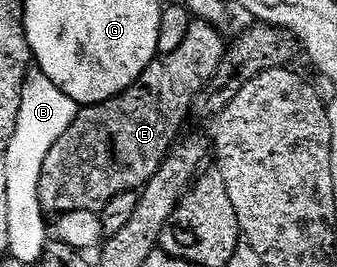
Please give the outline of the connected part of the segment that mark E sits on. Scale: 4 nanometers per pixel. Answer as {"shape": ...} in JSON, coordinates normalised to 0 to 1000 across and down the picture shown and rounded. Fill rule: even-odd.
{"shape":[[[567,71],[558,97],[558,131],[546,139],[540,169],[507,195],[478,199],[478,206],[448,232],[439,262],[427,262],[427,277],[415,277],[415,292],[386,333],[350,360],[335,360],[326,375],[246,401],[234,416],[231,438],[214,457],[214,472],[202,472],[202,487],[160,536],[154,562],[142,562],[142,592],[131,592],[131,622],[119,637],[119,682],[113,697],[113,742],[128,798],[169,816],[190,794],[223,794],[226,787],[291,794],[315,775],[323,749],[344,742],[344,727],[395,719],[433,693],[457,663],[463,637],[475,637],[475,622],[493,603],[493,588],[504,581],[504,558],[516,551],[522,528],[531,521],[534,498],[528,491],[537,487],[540,461],[552,449],[552,431],[567,431],[570,408],[579,401],[579,378],[614,341],[617,318],[635,296],[635,281],[644,277],[644,255],[653,247],[677,176],[674,154],[659,154],[659,135],[662,124],[617,82]]]}

